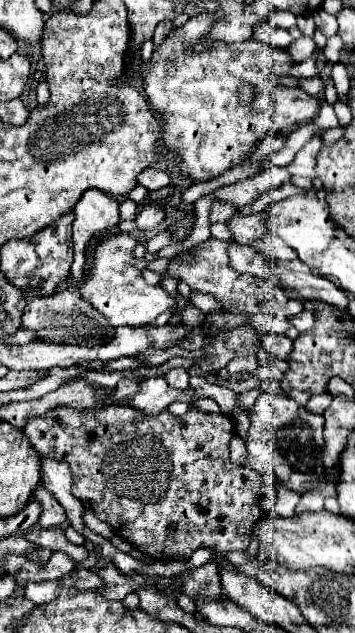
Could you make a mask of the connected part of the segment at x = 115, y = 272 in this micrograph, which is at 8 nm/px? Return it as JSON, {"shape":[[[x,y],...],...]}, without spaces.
{"shape":[[[112,235],[106,237],[94,253],[94,267],[88,273],[88,279],[84,285],[80,285],[80,295],[94,305],[114,327],[120,325],[148,325],[152,323],[160,313],[170,311],[172,315],[180,315],[188,307],[188,299],[182,295],[172,297],[164,287],[148,285],[142,277],[142,271],[134,267],[134,247],[136,239],[132,235]]]}

